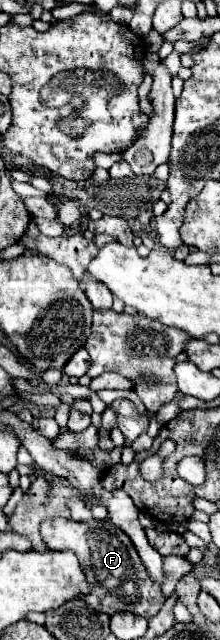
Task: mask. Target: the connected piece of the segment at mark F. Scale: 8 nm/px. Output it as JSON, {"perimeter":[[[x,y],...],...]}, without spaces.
{"perimeter":[[[56,518],[44,520],[40,524],[40,534],[50,550],[70,550],[78,556],[90,588],[88,594],[82,594],[82,600],[90,604],[90,608],[108,616],[114,616],[116,612],[132,612],[146,620],[158,614],[166,598],[160,592],[160,586],[148,578],[134,544],[120,528],[114,528],[114,524],[110,524],[108,520],[74,522]]]}

